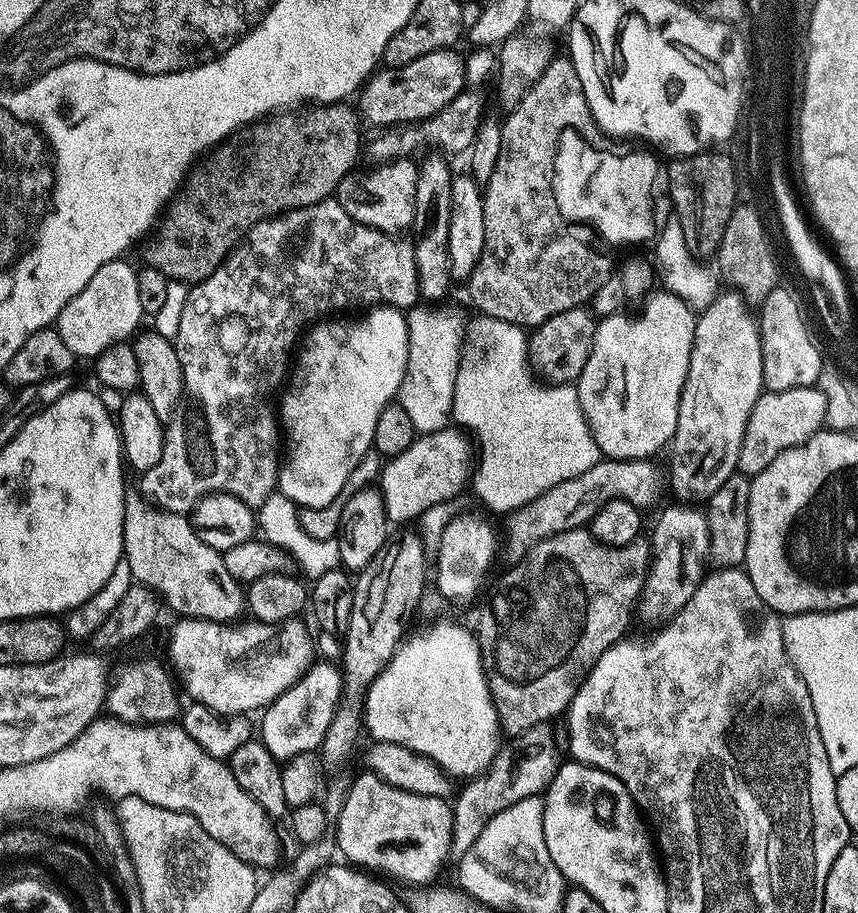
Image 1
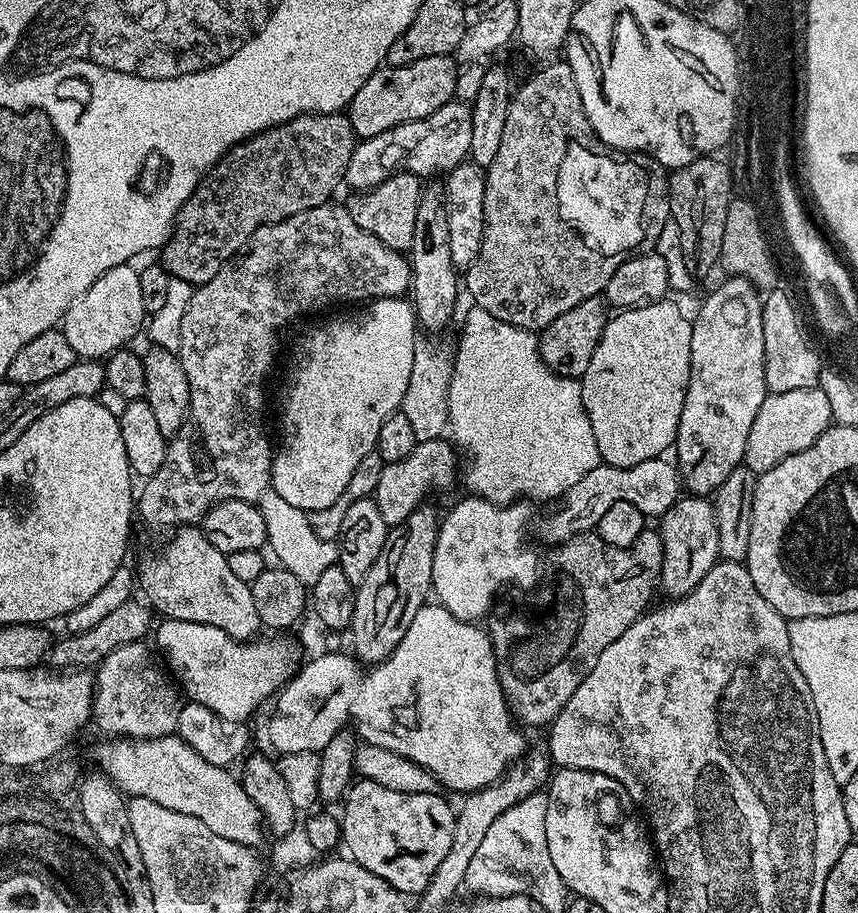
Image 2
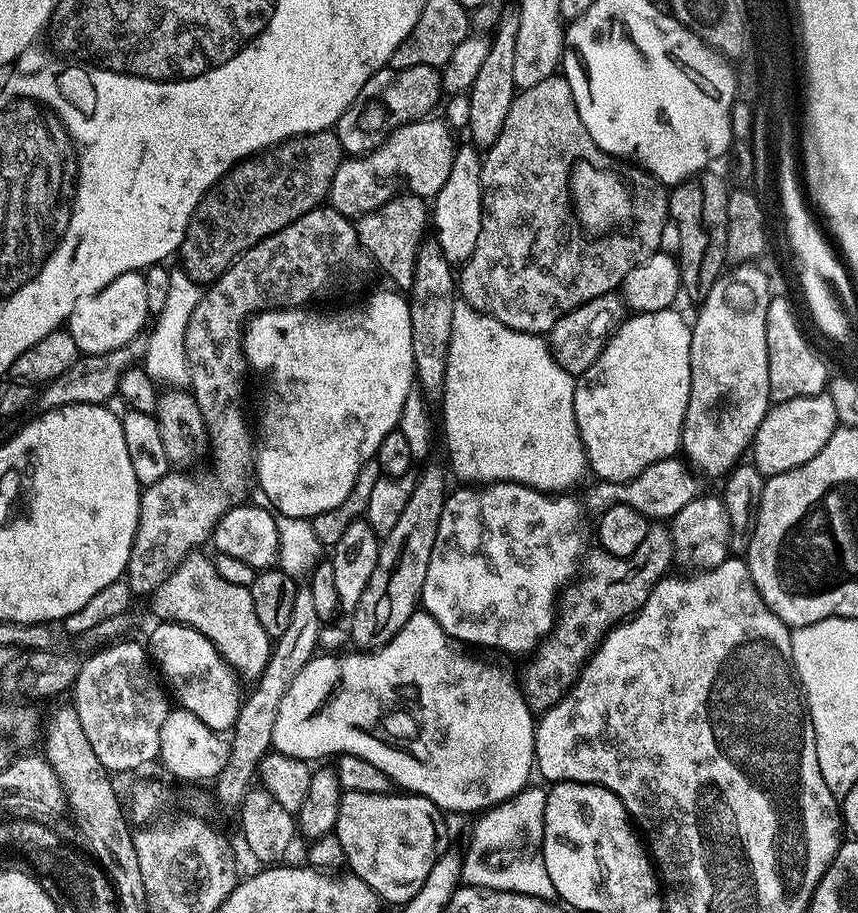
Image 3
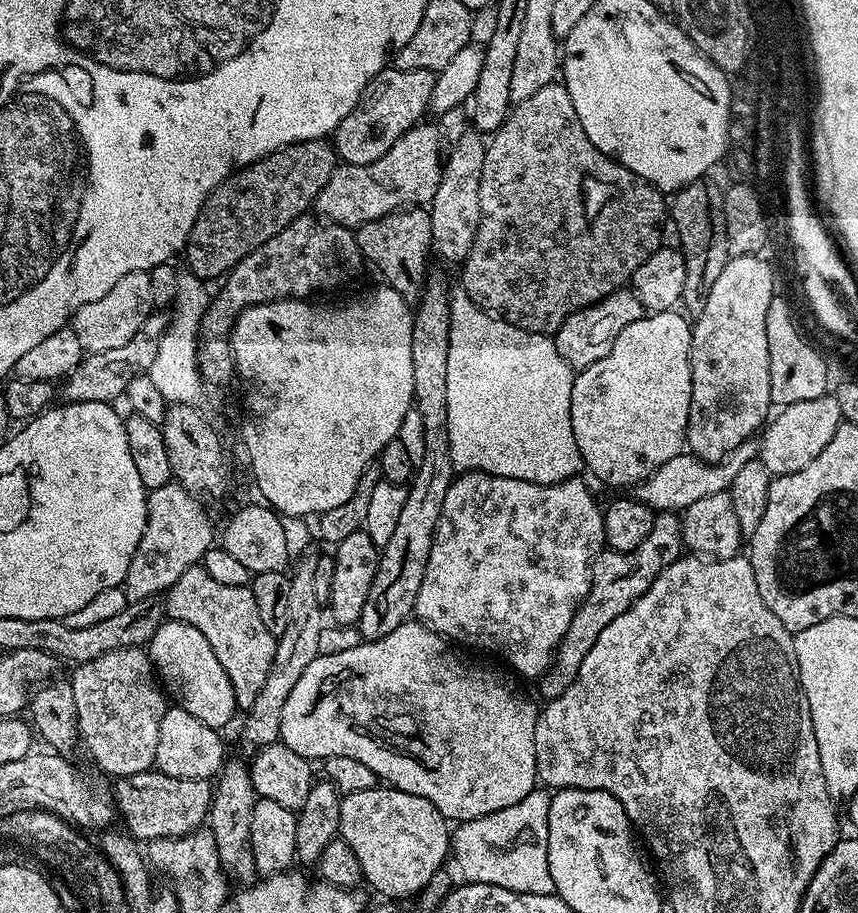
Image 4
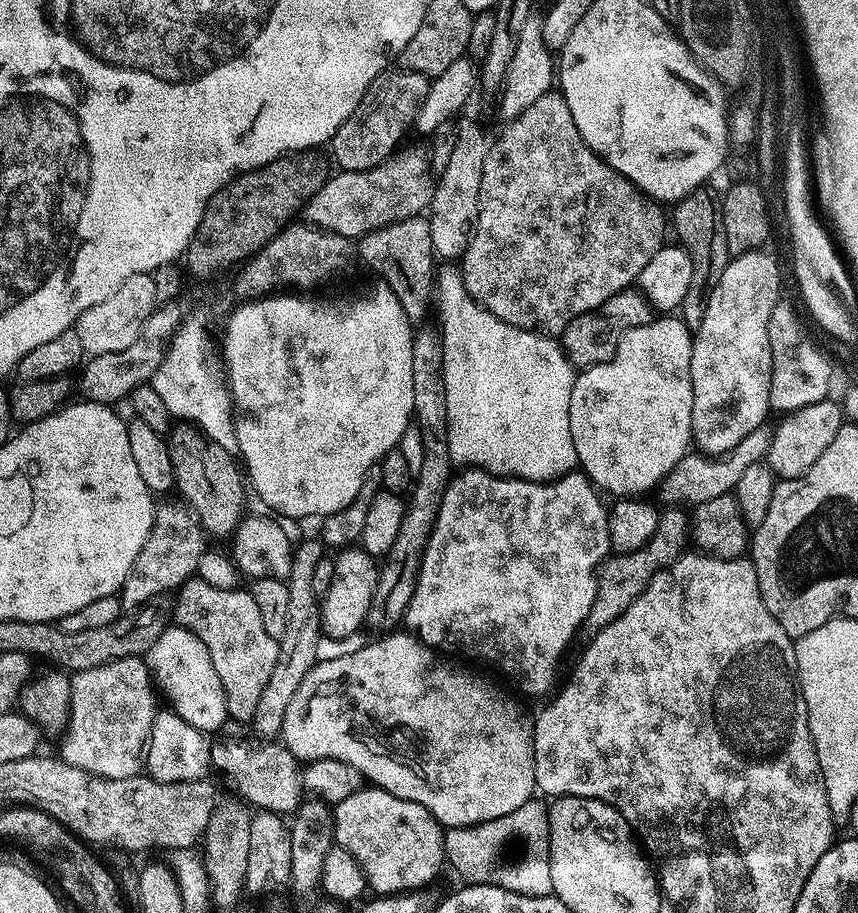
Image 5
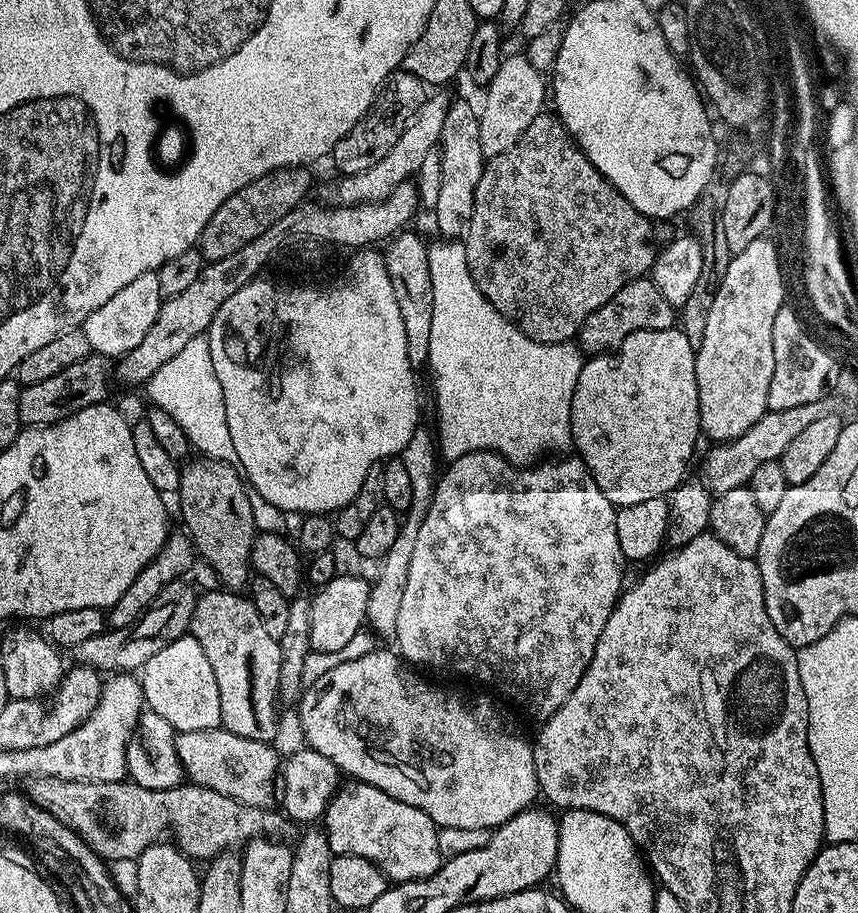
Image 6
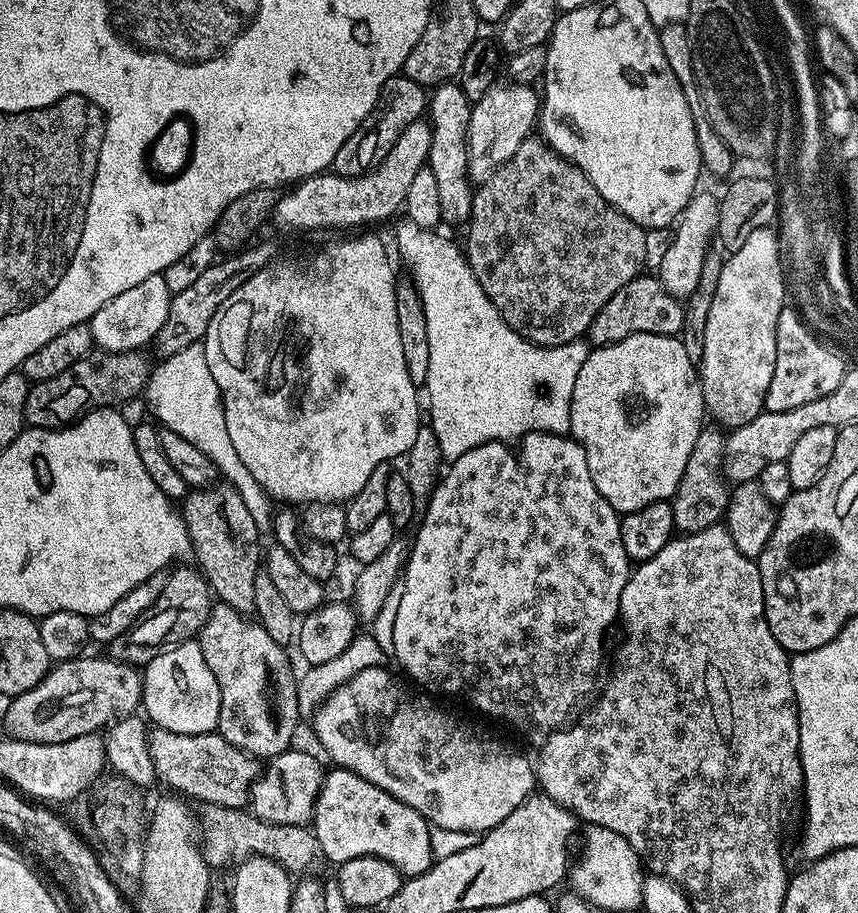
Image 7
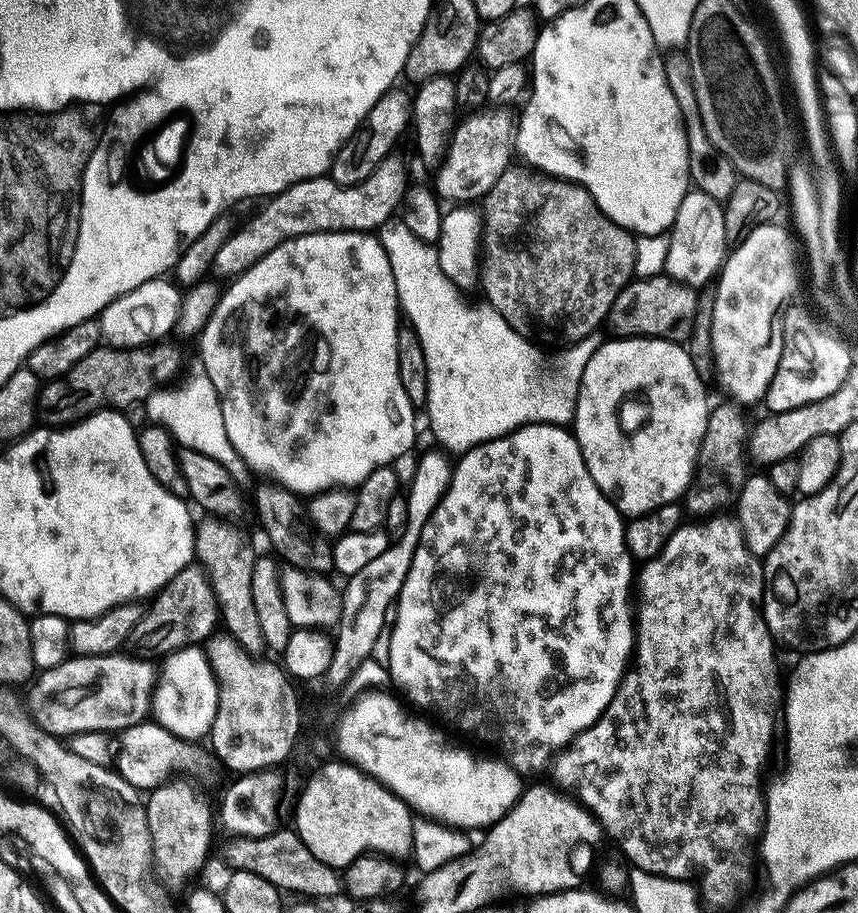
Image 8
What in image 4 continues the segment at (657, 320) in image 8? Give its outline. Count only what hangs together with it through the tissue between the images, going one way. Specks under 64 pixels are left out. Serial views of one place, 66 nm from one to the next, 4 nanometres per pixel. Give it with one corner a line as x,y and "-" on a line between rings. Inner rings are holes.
631,290
609,292
604,299
597,300
589,308
580,308
564,319
562,326
554,334
558,354
573,370
588,368
610,354
618,334
622,334
622,330
626,330
630,322
638,322
645,315
643,306

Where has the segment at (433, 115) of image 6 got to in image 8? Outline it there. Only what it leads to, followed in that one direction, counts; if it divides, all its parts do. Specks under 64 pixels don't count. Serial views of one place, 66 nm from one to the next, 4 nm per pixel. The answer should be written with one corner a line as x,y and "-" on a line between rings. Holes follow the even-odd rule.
399,154
385,158
360,184
339,184
328,174
291,184
275,193
269,199
272,201
253,220
246,221
241,228
239,225
233,231
226,246
218,250
215,275
235,278
284,240
298,238
300,235
315,232
371,233
379,230
387,220
397,215
409,187
408,168

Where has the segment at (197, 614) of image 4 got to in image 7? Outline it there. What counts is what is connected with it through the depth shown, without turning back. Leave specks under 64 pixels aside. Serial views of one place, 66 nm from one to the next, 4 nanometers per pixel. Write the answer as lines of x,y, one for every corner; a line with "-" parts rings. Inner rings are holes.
219,602
213,603
212,613
202,626
198,643
202,658
206,658
218,682
220,709
216,726
220,736
226,738
226,742
230,742
232,746
238,746
238,750
257,758
271,758
293,747
296,724
299,725
302,719
299,716
296,697
297,677
294,674
292,676
292,664
284,653
287,652
285,645
274,642
274,638
266,634
259,622
253,622
245,613

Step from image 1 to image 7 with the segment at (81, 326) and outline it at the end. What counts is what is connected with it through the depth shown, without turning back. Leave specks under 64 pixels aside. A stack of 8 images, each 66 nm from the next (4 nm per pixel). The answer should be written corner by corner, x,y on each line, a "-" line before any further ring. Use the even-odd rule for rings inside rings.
159,275
142,278
138,286
118,294
118,298
110,298
110,302
102,306
102,310
92,315
90,327
93,345
105,352
135,352
143,349
143,344
151,345
158,330
162,330
166,323
166,314
172,305
173,295
166,286
163,275

